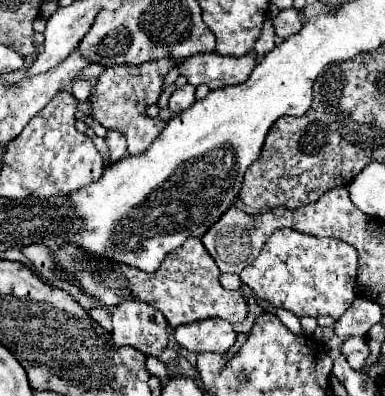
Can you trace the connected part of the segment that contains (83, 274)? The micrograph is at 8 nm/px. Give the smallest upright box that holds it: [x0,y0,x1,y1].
[22,238,248,328]

